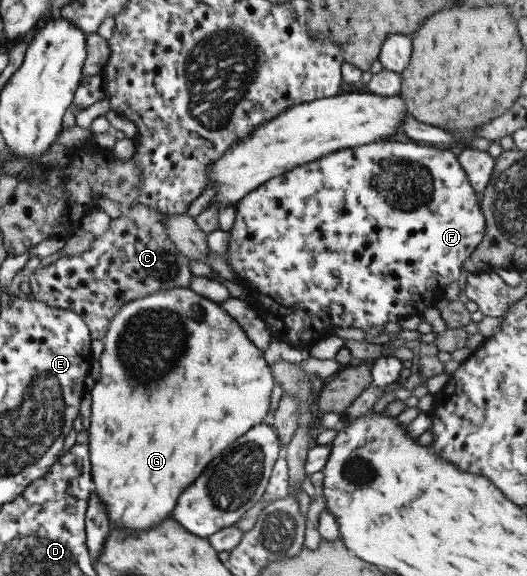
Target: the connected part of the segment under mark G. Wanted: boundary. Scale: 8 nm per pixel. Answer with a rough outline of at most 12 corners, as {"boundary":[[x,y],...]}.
{"boundary":[[192,289],[123,304],[91,398],[110,527],[169,517],[269,408],[241,327]]}

